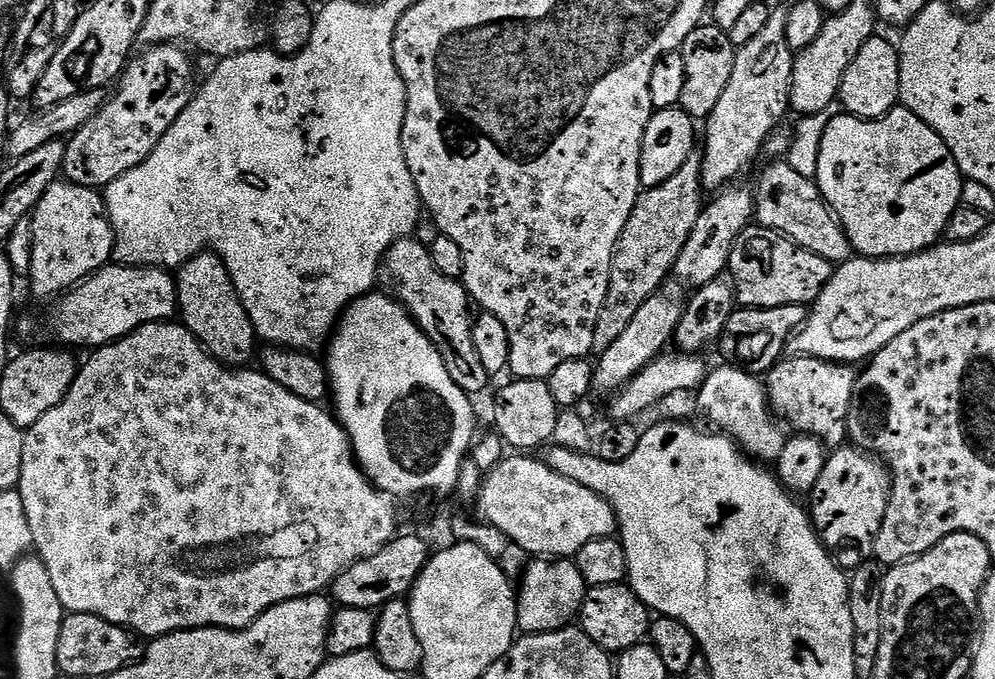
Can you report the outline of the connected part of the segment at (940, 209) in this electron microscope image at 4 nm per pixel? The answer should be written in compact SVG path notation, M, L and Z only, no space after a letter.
M903 106L891 108L885 116L877 120L863 120L847 114L835 116L830 126L826 126L826 134L822 138L822 150L818 154L818 174L815 181L820 188L820 193L824 195L824 200L832 209L832 215L839 220L846 238L852 243L853 253L878 260L886 260L889 256L913 256L941 243L951 215L962 204L962 190L966 186L964 177L960 175L958 162L954 162L954 154L950 154L950 146L946 146L946 142L942 142L942 138L938 138L938 134L934 134L934 130L926 126L922 118L918 118L918 114Z

